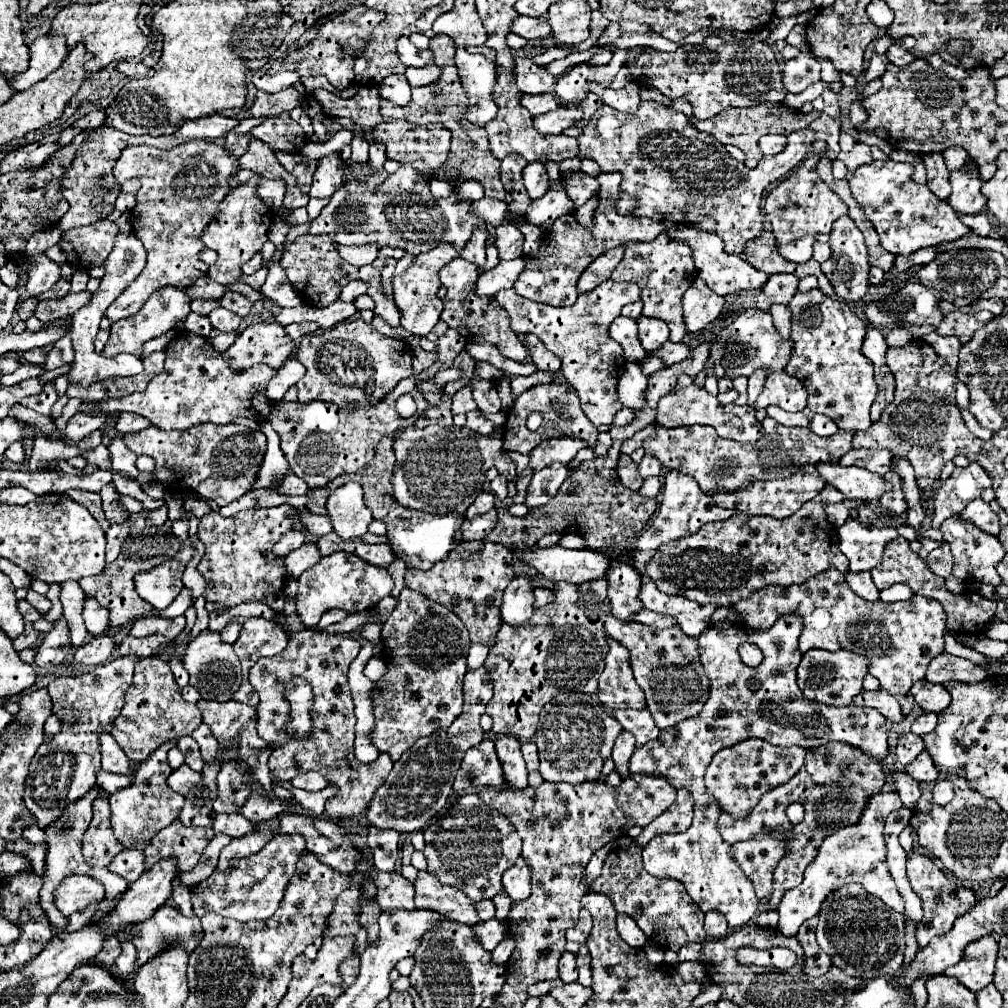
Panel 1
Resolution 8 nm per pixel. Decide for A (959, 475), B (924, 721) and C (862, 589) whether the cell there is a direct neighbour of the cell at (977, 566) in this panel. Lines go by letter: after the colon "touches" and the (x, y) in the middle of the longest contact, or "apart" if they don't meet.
A: touches (945, 520)
B: apart
C: apart

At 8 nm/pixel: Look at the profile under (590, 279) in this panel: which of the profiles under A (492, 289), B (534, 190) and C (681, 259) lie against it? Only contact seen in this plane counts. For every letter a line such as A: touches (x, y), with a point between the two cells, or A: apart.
A: apart
B: apart
C: touches (619, 262)

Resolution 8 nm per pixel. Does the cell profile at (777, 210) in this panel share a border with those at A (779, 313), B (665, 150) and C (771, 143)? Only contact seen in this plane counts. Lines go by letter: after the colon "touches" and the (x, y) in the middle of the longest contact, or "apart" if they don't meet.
A: apart
B: touches (762, 201)
C: apart

